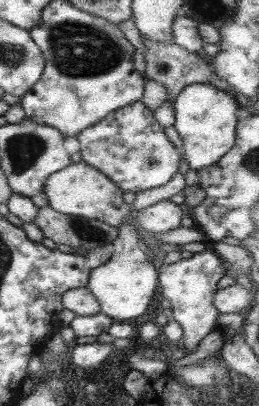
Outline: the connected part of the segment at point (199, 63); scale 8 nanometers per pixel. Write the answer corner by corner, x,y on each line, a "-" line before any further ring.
145,38
142,41
143,47
145,47
144,54
146,61
146,70
143,73
144,77
168,87
170,95
167,102
174,102
179,93
188,85
205,84
207,80
217,78
211,64
205,62
205,59
196,53
191,53
191,51
187,51
187,49
183,49
183,47
179,47
179,45
173,42
151,42
151,40
145,40

